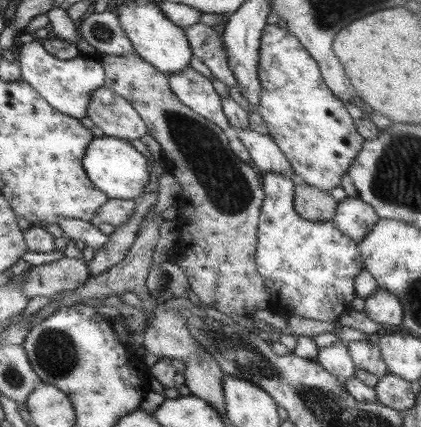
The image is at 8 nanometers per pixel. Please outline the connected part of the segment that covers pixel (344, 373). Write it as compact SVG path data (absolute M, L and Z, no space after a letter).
M341 341L333 343L331 347L321 348L316 360L323 369L326 369L341 382L353 377L357 368L355 362L352 361L348 347L345 347Z

